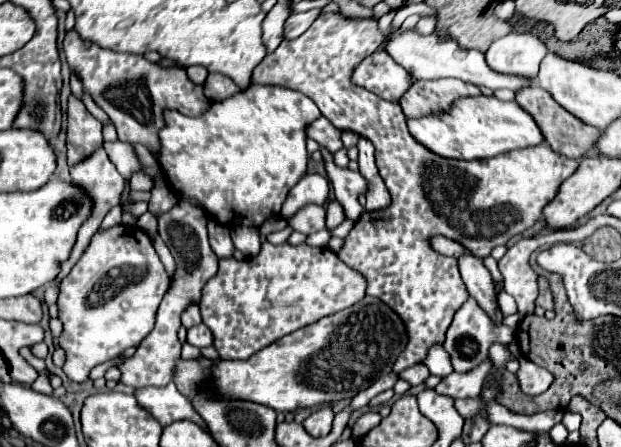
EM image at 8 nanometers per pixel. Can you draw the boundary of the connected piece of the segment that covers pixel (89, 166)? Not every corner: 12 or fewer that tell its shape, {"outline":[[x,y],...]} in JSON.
{"outline":[[102,147],[70,167],[72,181],[90,189],[94,217],[82,225],[70,261],[70,273],[102,219],[122,203],[126,187]]}

